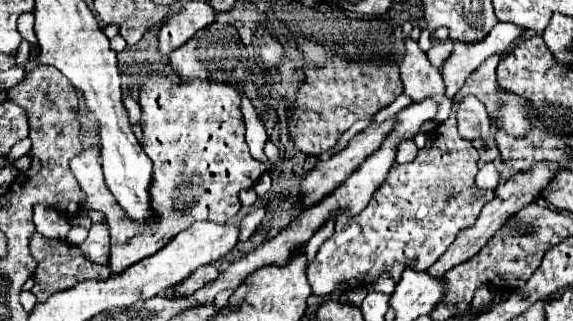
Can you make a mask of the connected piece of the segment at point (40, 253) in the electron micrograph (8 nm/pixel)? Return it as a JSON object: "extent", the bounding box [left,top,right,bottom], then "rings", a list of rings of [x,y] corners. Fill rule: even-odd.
{"extent":[31,233,111,301],"rings":[[[35,233],[31,237],[31,255],[37,261],[37,269],[35,269],[35,287],[33,293],[37,297],[37,301],[47,301],[49,295],[57,293],[57,291],[65,291],[81,281],[89,279],[105,280],[111,276],[110,269],[107,265],[101,265],[87,259],[83,255],[83,251],[77,245],[69,245],[67,241],[59,241],[59,239],[45,239],[39,233]]]}

